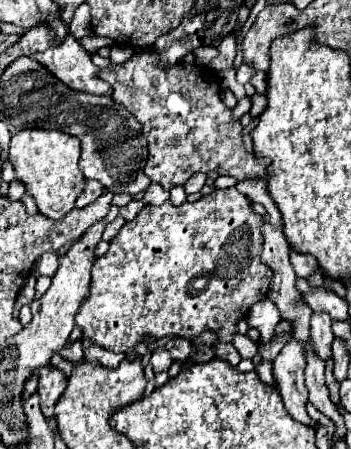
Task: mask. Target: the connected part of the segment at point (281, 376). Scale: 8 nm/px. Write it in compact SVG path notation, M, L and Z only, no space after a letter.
M290 341L284 347L284 353L280 353L280 357L276 357L272 365L274 365L274 377L278 381L278 391L282 395L286 411L298 423L316 429L318 423L312 421L306 411L308 389L304 385L304 347L298 341Z

